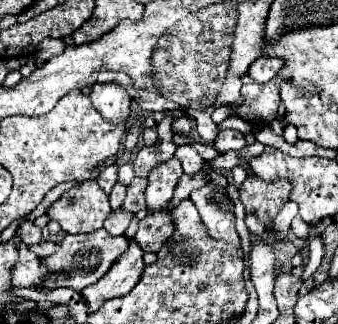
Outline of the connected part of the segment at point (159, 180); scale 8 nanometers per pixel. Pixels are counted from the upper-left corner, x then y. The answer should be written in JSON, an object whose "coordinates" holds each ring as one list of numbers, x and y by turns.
{"coordinates":[[174,157,150,171,148,187,146,187,146,205,150,213,168,211,180,175,182,175,182,167,180,161]]}

